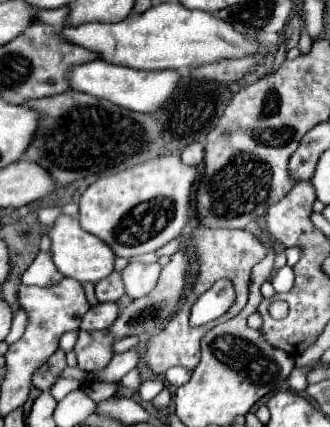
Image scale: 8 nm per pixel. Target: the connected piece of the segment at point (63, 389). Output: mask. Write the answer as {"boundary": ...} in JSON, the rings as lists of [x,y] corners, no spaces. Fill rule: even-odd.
{"boundary":[[[60,379],[60,381],[50,389],[50,393],[52,393],[52,397],[54,397],[56,401],[60,401],[60,399],[64,399],[68,393],[76,391],[80,385],[82,385],[82,381],[78,381],[78,379]]]}

